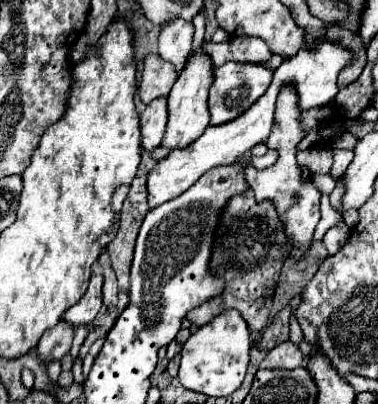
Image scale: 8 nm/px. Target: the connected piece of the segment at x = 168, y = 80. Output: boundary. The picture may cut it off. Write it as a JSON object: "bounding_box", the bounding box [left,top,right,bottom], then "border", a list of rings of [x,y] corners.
{"bounding_box":[139,54,177,104],"border":[[[159,54],[147,56],[143,64],[143,78],[139,84],[139,100],[143,104],[149,104],[155,98],[167,96],[175,80],[177,80],[177,72],[171,66],[171,62],[163,60]]]}

